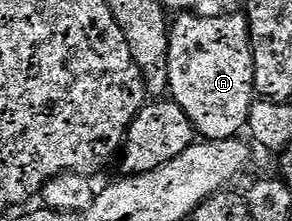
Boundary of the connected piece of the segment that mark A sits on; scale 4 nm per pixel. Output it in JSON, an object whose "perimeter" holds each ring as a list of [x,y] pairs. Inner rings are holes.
{"perimeter":[[[190,19],[186,27],[178,23],[169,28],[170,48],[168,49],[168,95],[188,117],[195,132],[203,140],[232,139],[238,130],[246,127],[250,105],[255,102],[254,56],[248,46],[248,28],[238,19]]]}

